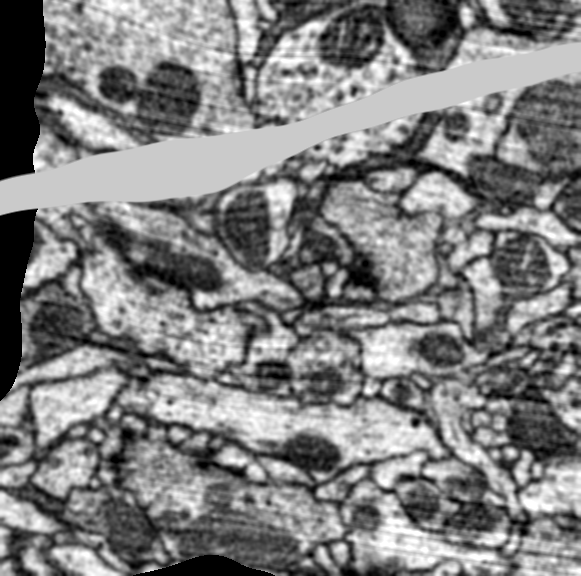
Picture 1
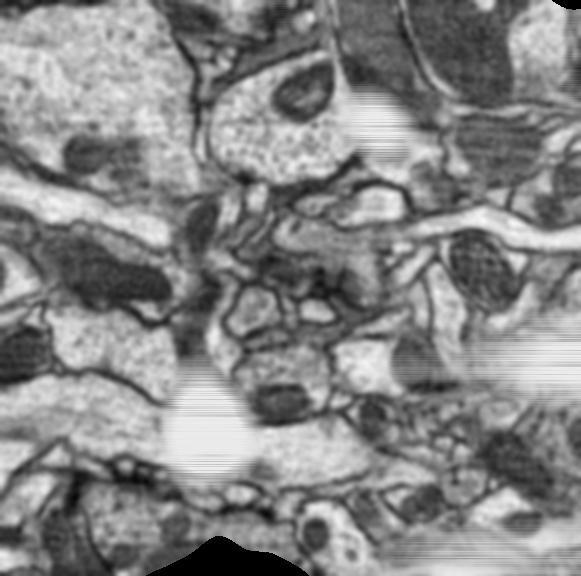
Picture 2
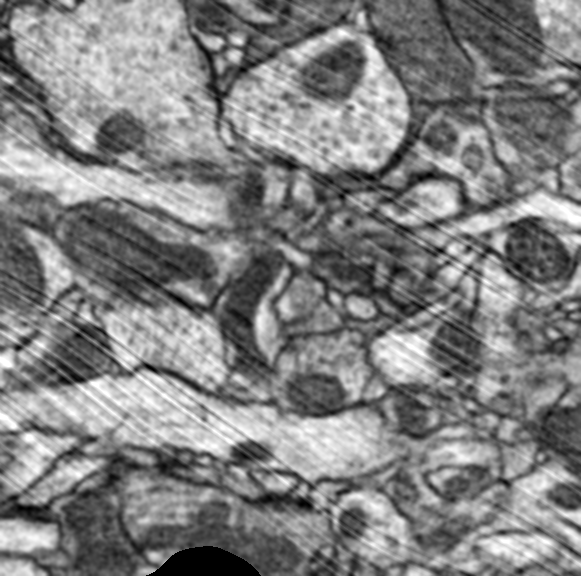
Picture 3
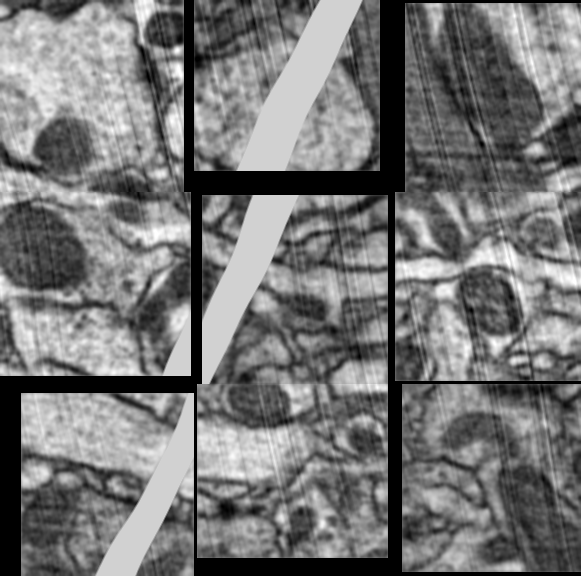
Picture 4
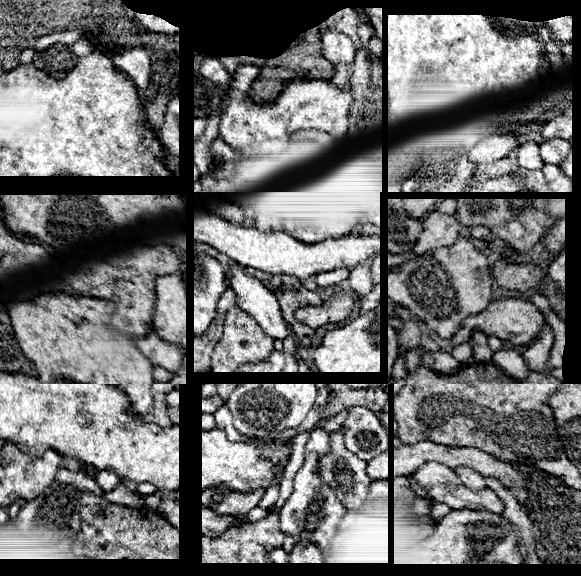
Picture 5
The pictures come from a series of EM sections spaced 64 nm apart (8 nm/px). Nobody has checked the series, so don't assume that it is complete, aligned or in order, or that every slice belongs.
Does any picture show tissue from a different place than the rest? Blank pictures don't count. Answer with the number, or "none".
none

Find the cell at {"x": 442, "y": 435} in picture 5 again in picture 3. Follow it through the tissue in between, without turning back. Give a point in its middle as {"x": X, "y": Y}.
{"x": 504, "y": 370}

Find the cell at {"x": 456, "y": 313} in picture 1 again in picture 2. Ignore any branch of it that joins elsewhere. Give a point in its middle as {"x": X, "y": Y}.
{"x": 417, "y": 297}

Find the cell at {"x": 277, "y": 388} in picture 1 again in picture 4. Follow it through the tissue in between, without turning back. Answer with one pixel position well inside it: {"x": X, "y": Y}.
{"x": 167, "y": 310}

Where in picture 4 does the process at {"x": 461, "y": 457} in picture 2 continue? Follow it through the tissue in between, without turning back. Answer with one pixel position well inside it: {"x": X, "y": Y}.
{"x": 468, "y": 485}

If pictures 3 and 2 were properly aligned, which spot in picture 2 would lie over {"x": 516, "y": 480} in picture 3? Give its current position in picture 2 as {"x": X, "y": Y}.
{"x": 467, "y": 506}

